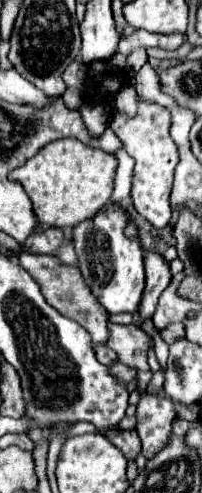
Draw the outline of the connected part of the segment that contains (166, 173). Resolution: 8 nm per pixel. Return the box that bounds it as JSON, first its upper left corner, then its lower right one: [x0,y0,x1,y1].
[110,101,178,229]

